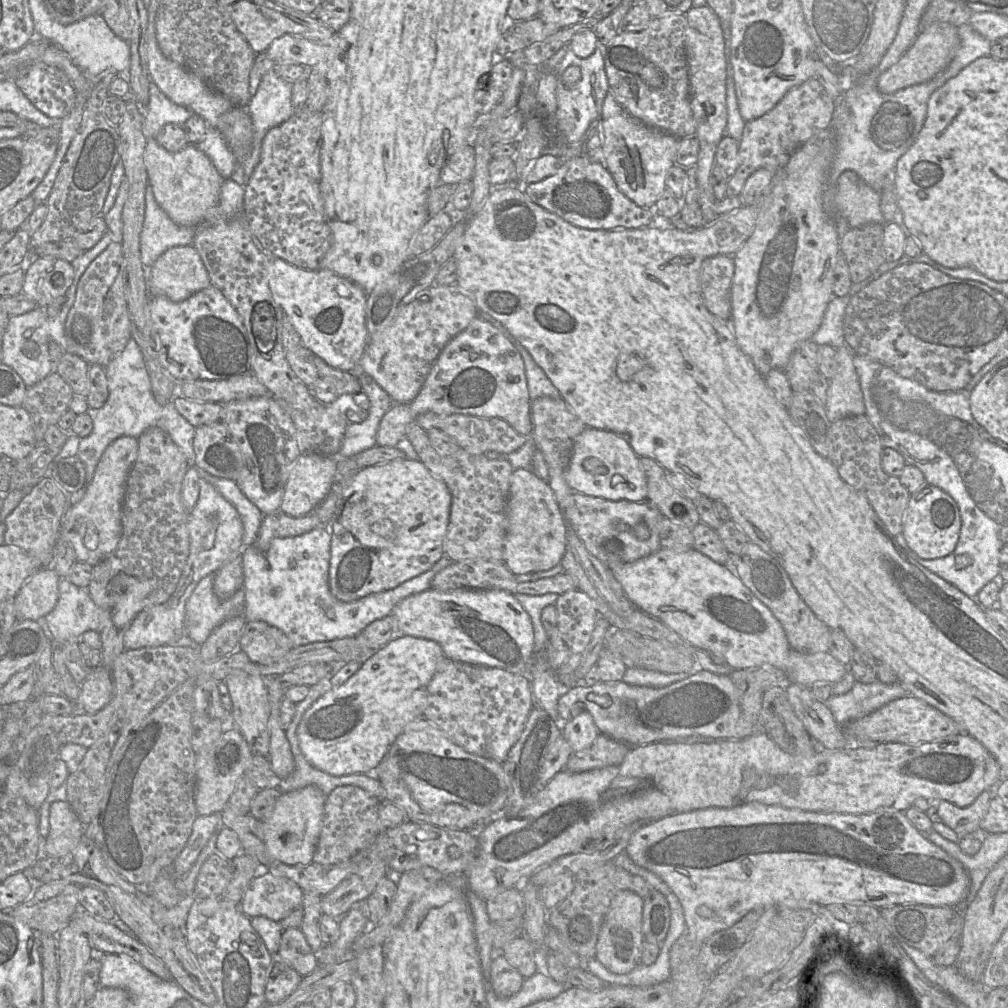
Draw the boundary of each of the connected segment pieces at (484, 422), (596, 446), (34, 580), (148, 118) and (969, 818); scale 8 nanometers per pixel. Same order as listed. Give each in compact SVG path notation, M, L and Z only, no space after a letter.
M425 412L418 415L415 422L424 430L439 429L451 436L459 447L472 454L484 454L487 451L511 453L526 442L526 437L519 434L508 422L501 418L481 418L464 414L437 414Z
M585 427L577 436L565 480L571 490L588 496L631 502L647 499L647 479L639 457L625 439L608 430Z
M42 568L33 573L14 598L17 621L45 617L59 599L59 575L53 568Z
M154 83L149 86L148 105L142 107L142 131L147 140L156 137L166 124L182 126L194 114L190 109L172 102Z
M993 789L983 791L976 800L967 807L960 808L946 800L941 800L937 814L942 823L951 828L959 839L974 833L980 828L980 822L986 815L990 801L995 797Z

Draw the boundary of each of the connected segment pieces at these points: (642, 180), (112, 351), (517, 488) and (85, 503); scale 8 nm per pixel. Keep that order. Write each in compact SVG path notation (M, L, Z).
M610 87L600 119L603 126L602 163L627 198L642 208L654 209L655 203L666 189L667 172L675 165L680 139L633 118L616 101Z
M112 242L88 266L77 286L76 298L65 321L66 351L88 364L106 367L132 338L125 295L125 266L121 242Z
M515 469L510 478L506 505L506 530L503 562L515 576L547 571L558 565L567 549L567 523L548 482L536 476L531 469Z
M121 436L114 440L102 454L95 469L93 479L86 488L84 497L77 504L70 505L62 516L59 536L71 542L77 561L95 566L117 548L122 536L122 505L124 502L126 481L137 455L138 438Z

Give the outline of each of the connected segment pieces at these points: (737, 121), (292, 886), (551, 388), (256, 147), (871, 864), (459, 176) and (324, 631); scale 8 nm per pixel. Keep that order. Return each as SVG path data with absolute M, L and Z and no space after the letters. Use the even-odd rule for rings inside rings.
M723 24L723 38L725 42L724 53L726 61L726 104L727 104L727 125L726 125L726 134L740 142L745 126L745 120L742 118L735 90L734 82L734 71L731 62L731 30L730 24Z
M263 869L255 876L239 904L248 917L264 916L280 922L291 911L302 907L303 891L292 880Z
M478 311L477 318L486 321L497 328L519 351L525 367L525 375L527 380L527 388L531 402L537 398L550 397L560 399L561 395L557 388L552 384L550 379L546 376L544 371L536 364L529 352L522 346L522 344L508 331L508 329L491 315Z
M273 70L262 76L260 85L247 105L254 131L252 150L242 166L245 184L260 160L263 138L267 132L288 120L293 114L292 84L281 79Z
M750 802L731 808L711 807L673 814L642 825L631 836L625 852L634 864L660 877L678 897L684 912L686 932L693 936L699 947L711 935L730 928L751 910L780 904L785 900L804 900L821 906L834 903L865 903L878 909L898 904L956 907L963 903L969 888L969 876L963 865L930 842L924 833L910 823L905 813L900 811L878 810L866 814L825 813L789 809L760 802Z
M464 144L452 154L440 172L441 183L459 184L471 180L475 169L475 150L472 145Z
M200 471L200 477L206 479L234 506L243 524L241 556L244 573L243 588L246 600L244 617L246 621L264 621L279 628L287 635L293 646L357 636L375 620L391 614L395 606L403 599L430 589L434 576L452 562L447 556L443 556L430 570L403 582L395 588L372 593L352 602L339 601L331 594L329 588L330 524L317 527L299 536L275 538L271 541L268 550L264 554L253 545L264 516L261 511L244 495L235 481L213 476L205 471Z

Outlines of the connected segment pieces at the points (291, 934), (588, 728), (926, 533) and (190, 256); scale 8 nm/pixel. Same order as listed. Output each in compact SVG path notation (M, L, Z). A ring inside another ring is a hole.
M300 928L282 931L277 956L302 977L312 973L319 965L317 953L312 950Z
M582 712L566 723L559 723L558 728L573 752L589 748L599 734L588 712Z
M925 483L917 491L910 494L902 533L909 548L920 558L936 559L951 554L958 542L960 528L959 507L946 492Z
M193 245L168 249L146 271L150 296L164 296L172 302L182 302L211 285L205 265Z

